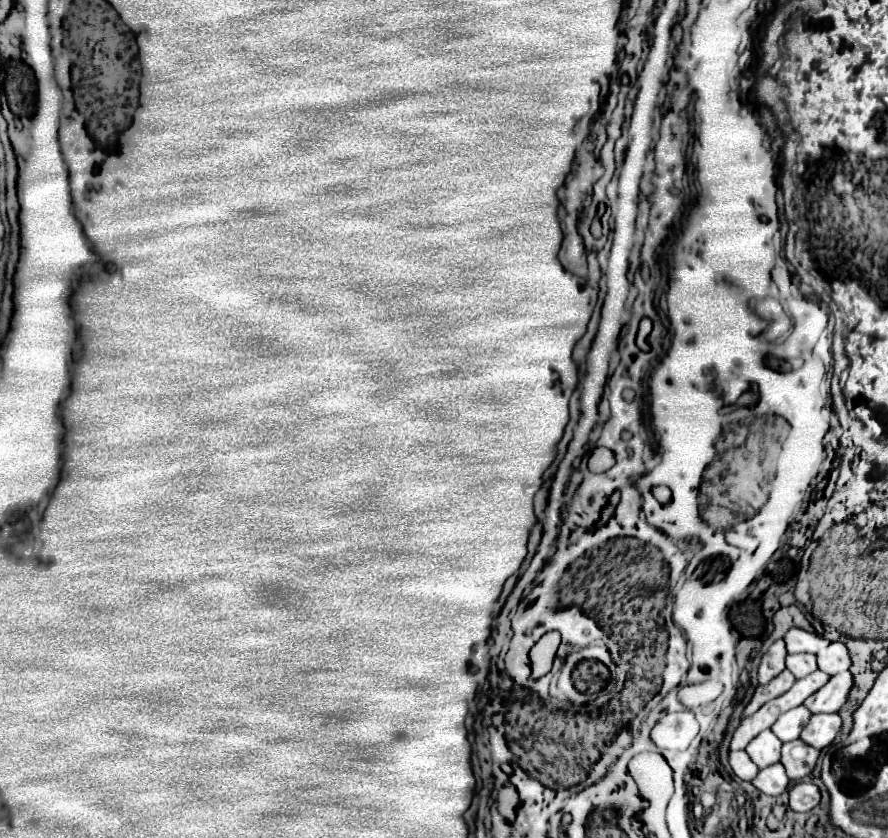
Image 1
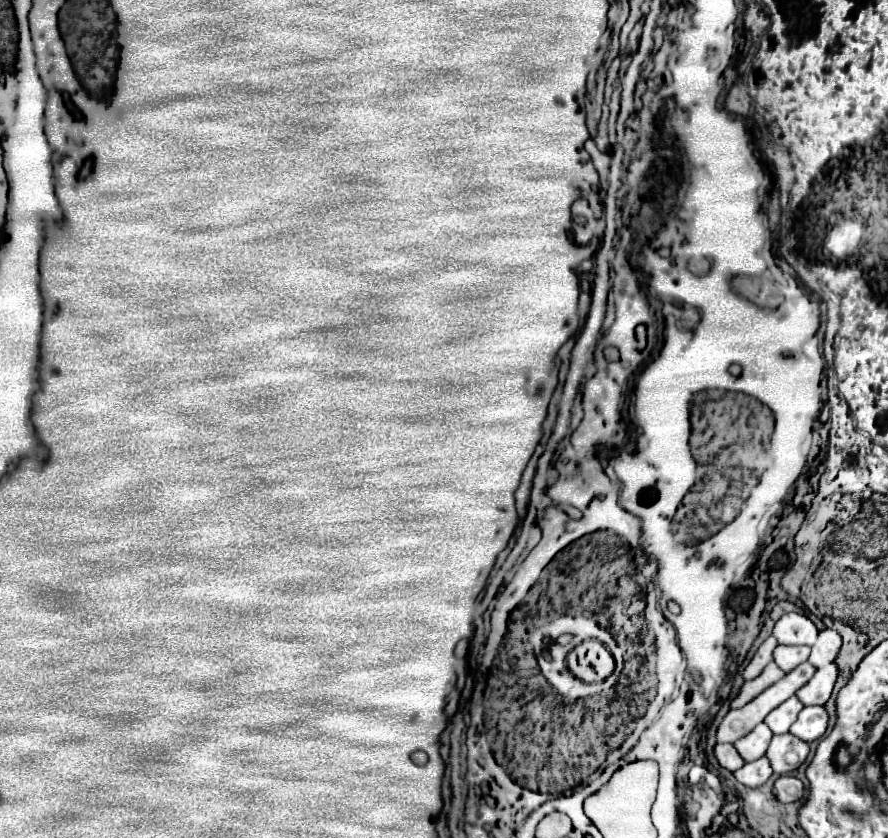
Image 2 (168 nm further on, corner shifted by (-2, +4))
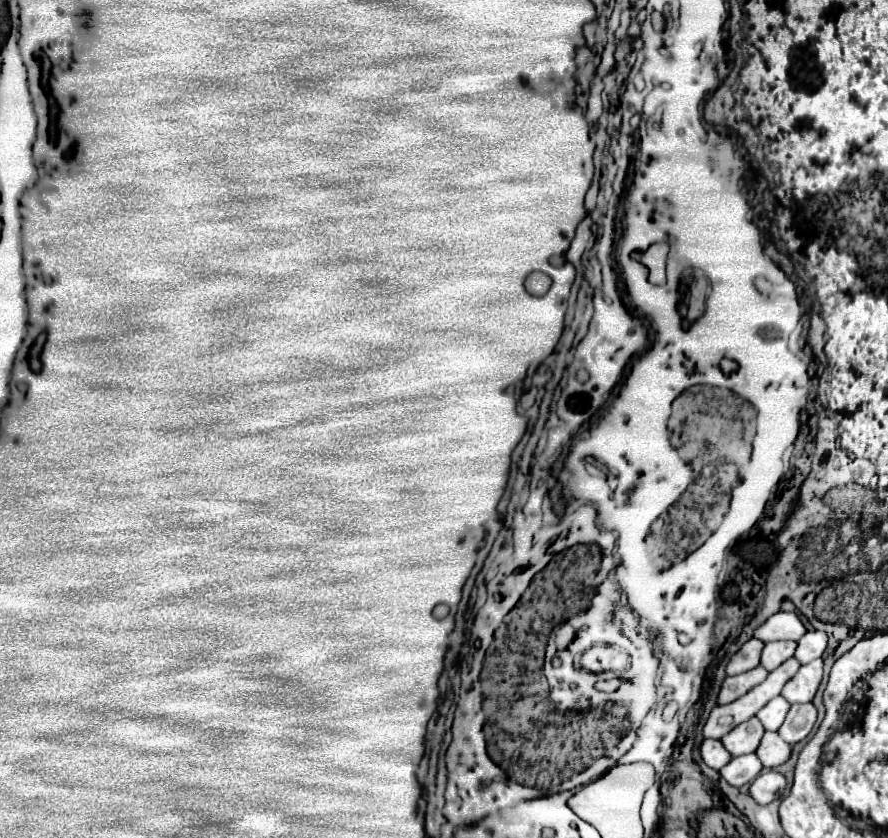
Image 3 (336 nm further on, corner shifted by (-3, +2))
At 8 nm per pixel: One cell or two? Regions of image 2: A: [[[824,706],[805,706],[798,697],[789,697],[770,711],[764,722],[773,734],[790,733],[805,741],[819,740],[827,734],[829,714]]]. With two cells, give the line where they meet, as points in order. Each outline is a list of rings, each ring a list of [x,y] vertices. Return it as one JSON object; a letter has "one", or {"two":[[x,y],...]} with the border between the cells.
{"A":{"two":[[804,705],[790,724],[789,731]]}}

